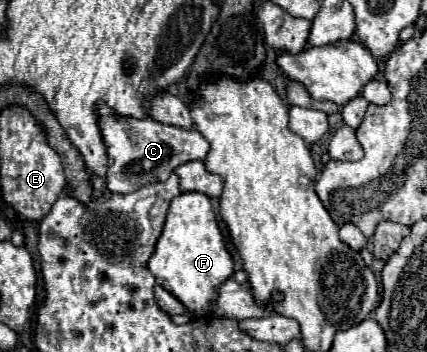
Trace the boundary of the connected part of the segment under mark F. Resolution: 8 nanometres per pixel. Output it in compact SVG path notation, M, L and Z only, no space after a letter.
M180 193L172 199L164 231L148 261L156 283L170 291L188 311L206 315L216 299L216 287L234 273L232 255L224 245L224 237L216 223L212 199L204 193Z

